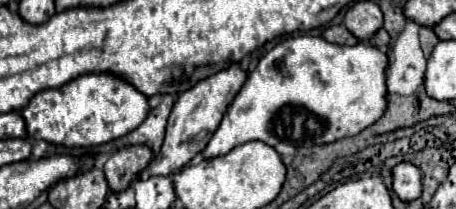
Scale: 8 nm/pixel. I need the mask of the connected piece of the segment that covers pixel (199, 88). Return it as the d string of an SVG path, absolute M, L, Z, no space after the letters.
M231 64L227 70L217 72L215 76L201 80L197 86L191 90L183 92L167 122L167 132L165 132L165 142L161 148L161 154L157 154L151 164L137 176L137 178L151 178L151 176L171 176L173 172L181 170L189 160L193 160L197 154L201 154L207 148L207 142L211 140L211 134L219 128L219 122L223 120L223 114L227 106L233 102L235 94L239 94L247 74L239 68L239 64Z

